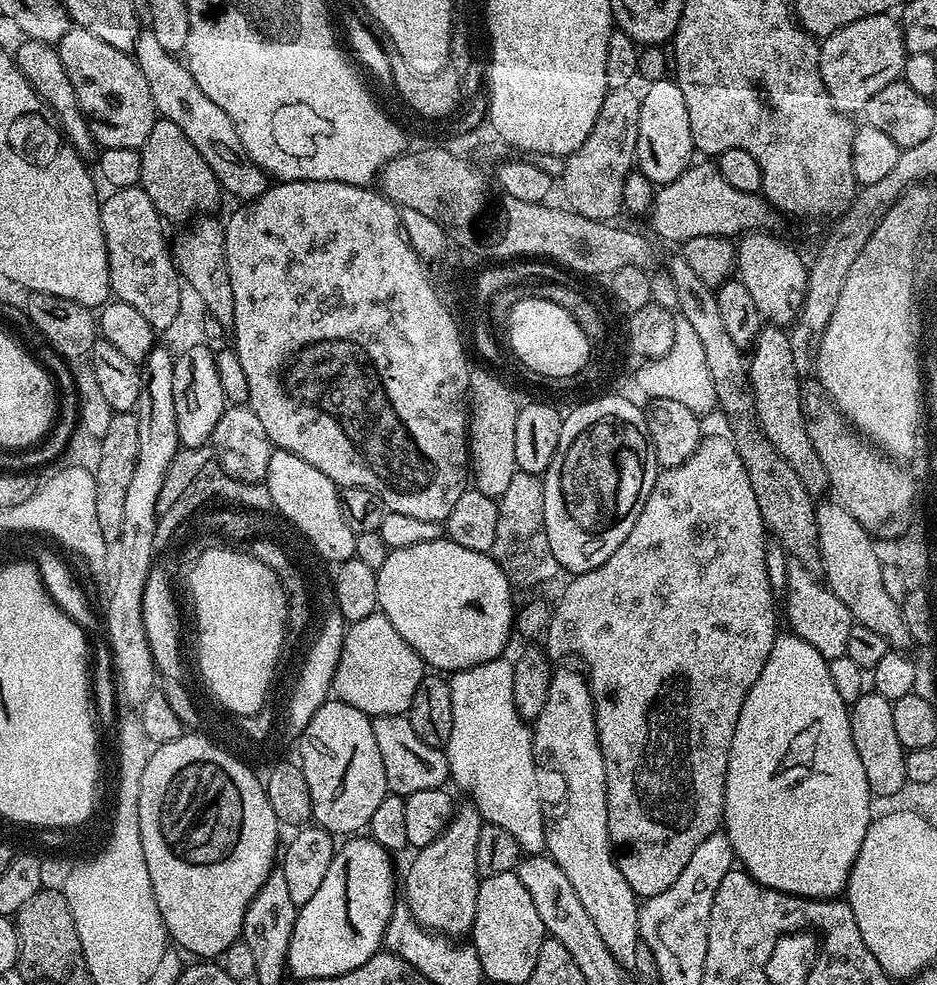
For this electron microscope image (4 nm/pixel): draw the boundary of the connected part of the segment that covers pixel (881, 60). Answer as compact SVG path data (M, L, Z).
M883 12L842 26L820 44L820 73L832 105L845 114L863 113L866 102L904 74L904 29L895 15Z

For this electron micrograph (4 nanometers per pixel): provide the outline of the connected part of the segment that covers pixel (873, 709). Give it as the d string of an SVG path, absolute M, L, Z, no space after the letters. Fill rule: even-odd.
M865 690L850 706L850 734L854 738L854 750L866 769L866 782L873 795L892 795L908 782L906 778L906 750L898 742L894 731L893 701L882 698L875 690Z

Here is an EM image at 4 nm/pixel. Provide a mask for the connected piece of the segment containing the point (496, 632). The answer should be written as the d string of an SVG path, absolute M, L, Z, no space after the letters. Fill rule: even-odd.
M441 538L434 542L418 542L418 546L393 548L386 562L376 572L378 578L379 611L406 638L406 642L429 669L440 674L461 672L482 662L501 659L508 639L514 636L513 585L491 555L478 550L466 550L458 542Z

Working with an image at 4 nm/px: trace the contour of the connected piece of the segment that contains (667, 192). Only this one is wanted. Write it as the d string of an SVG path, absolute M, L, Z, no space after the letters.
M693 163L681 176L674 178L674 182L661 184L655 189L656 197L652 200L653 230L662 239L669 240L670 243L680 246L690 238L702 238L703 236L739 238L750 232L767 229L772 216L774 217L774 212L763 195L755 192L734 190L734 186L730 186L730 182L726 182L726 178L722 178L722 174L716 168L715 163L704 163L708 164Z

